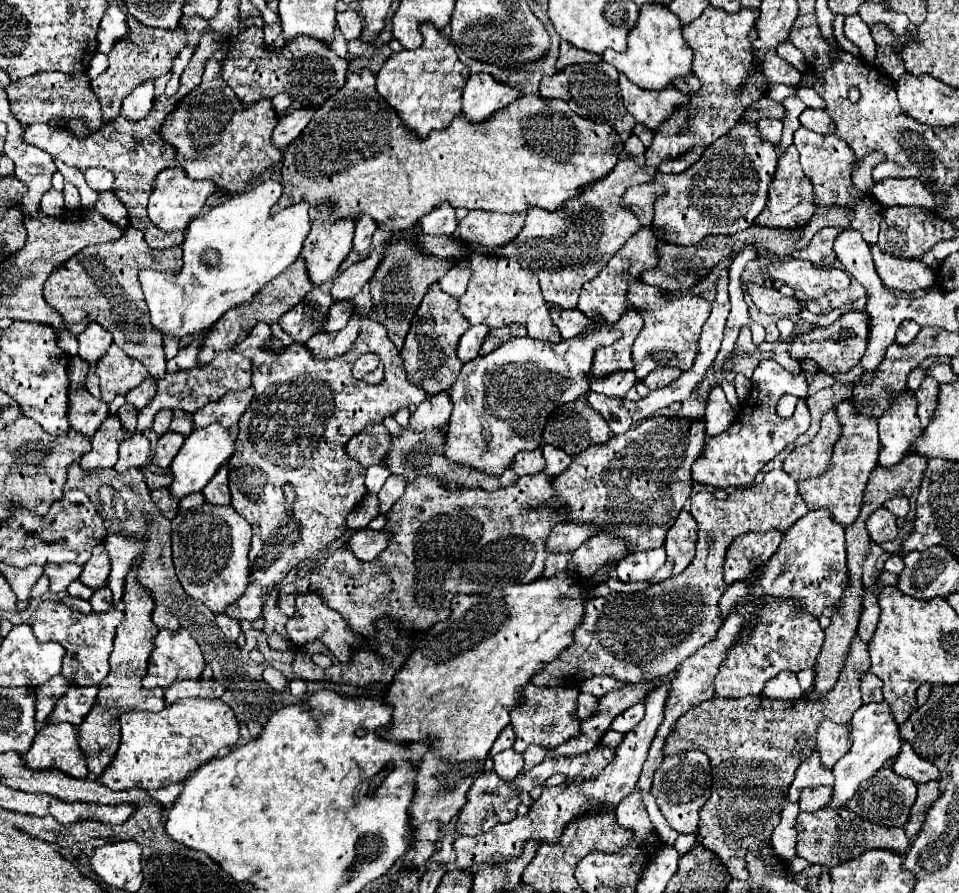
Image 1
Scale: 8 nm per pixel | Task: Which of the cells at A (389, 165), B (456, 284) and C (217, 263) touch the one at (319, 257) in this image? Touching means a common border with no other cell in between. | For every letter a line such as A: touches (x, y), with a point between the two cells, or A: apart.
A: touches (331, 213)
B: apart
C: touches (308, 234)

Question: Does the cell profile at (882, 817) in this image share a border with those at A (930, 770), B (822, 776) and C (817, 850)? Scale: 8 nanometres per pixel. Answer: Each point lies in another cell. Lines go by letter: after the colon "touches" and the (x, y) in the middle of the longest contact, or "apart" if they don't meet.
A: touches (903, 776)
B: apart
C: touches (870, 820)

